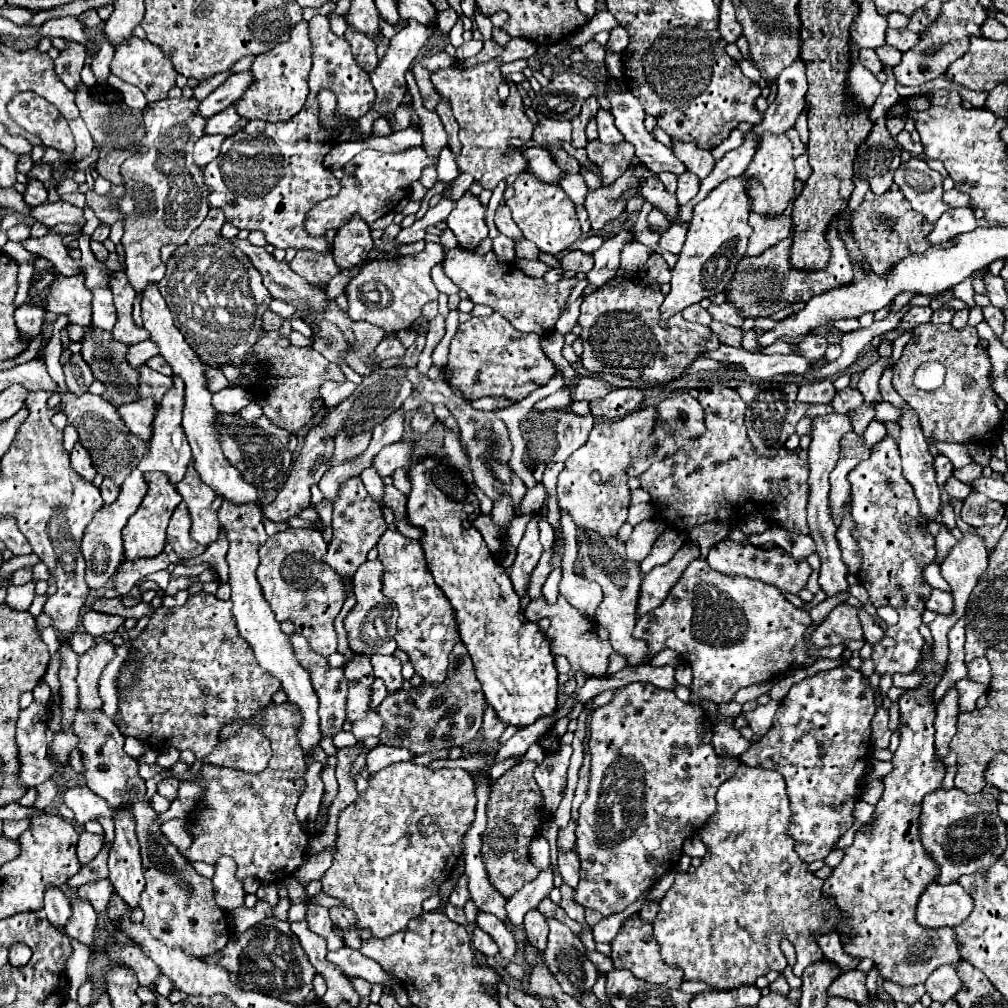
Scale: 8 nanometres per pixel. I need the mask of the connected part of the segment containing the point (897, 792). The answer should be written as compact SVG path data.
M932 654L924 656L920 660L918 666L924 672L924 684L918 690L908 690L900 696L898 704L900 704L900 714L902 714L902 736L900 736L900 746L894 752L892 764L894 770L890 774L884 776L884 794L882 800L876 804L876 816L878 820L872 824L872 832L864 834L864 832L856 832L856 838L852 842L852 846L846 848L846 856L844 860L834 868L834 872L826 878L824 884L824 894L826 896L834 896L836 904L840 906L842 914L846 912L852 920L852 936L850 940L844 944L844 950L850 956L858 956L858 958L870 958L878 970L880 976L884 980L890 980L898 986L918 986L924 984L926 978L942 964L950 964L956 966L960 962L960 946L956 944L956 934L952 928L940 928L940 930L932 930L932 928L924 928L916 922L914 912L916 912L916 902L918 896L926 890L928 884L934 882L938 868L934 864L934 860L926 854L926 850L920 844L920 836L918 836L918 816L920 816L920 804L924 800L926 794L938 790L942 786L942 778L946 772L946 766L936 760L936 748L934 748L934 716L936 710L932 706L932 702L928 700L928 692L938 684L940 676L944 674L944 668L932 664Z

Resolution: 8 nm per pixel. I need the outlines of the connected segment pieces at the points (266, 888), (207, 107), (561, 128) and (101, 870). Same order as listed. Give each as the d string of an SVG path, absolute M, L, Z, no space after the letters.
M276 883L260 884L256 896L258 896L258 900L264 900L264 902L276 906L278 904L278 886Z
M250 72L232 74L224 84L220 84L212 94L208 94L200 102L196 114L204 116L204 118L210 118L210 116L222 112L224 108L228 108L232 102L236 102L246 92L250 82L252 82L252 74Z
M540 120L533 130L532 139L546 148L547 143L570 142L570 122L568 120Z
M102 848L102 852L100 852L94 860L90 860L86 866L82 866L82 868L80 868L80 872L68 880L68 884L70 884L70 886L74 886L74 888L80 888L80 886L82 886L82 884L86 884L86 882L106 878L106 876L108 876L108 866L106 866L108 853L109 850Z

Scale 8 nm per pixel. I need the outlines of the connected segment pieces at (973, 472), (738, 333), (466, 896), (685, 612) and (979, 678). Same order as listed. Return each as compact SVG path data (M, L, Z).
M970 462L968 466L964 466L964 468L960 468L960 470L954 470L954 476L956 476L960 482L964 482L966 486L970 486L970 492L974 492L972 480L976 480L976 478L982 476L982 466L976 464L976 462Z
M712 320L710 328L712 328L712 332L716 332L716 334L720 336L720 342L722 342L722 344L730 344L730 346L740 348L742 336L744 336L744 330L742 330L742 328L736 328L736 326L732 326L732 324L722 324L722 322L718 322L718 320Z
M462 876L450 896L450 902L456 906L456 908L464 908L464 904L470 900L470 892L466 888L466 876Z
M694 560L690 566L684 570L682 578L678 584L670 590L668 598L662 602L662 606L650 610L642 618L638 618L638 624L634 628L636 638L644 638L650 644L650 656L660 652L662 648L672 648L678 654L682 654L684 662L690 664L694 672L692 680L692 698L706 698L716 704L730 702L732 696L746 686L752 684L764 684L764 682L774 682L780 676L786 676L792 670L798 668L810 668L818 656L812 656L814 650L822 650L832 644L844 646L850 640L864 640L862 626L858 620L858 610L846 602L838 604L824 620L818 624L812 632L810 638L806 638L806 630L812 626L810 612L796 608L790 604L784 594L774 588L772 584L762 584L760 580L752 578L742 578L742 576L726 576L720 574L712 568L708 568L706 560Z
M976 658L968 664L968 678L976 680L976 682L986 682L992 678L992 670L986 658Z

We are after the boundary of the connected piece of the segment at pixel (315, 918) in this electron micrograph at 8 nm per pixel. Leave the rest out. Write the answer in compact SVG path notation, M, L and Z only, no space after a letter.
M308 904L305 920L308 922L308 926L310 926L312 932L316 932L318 936L326 938L328 950L336 950L336 948L342 946L342 940L332 930L332 920L328 916L328 908Z

